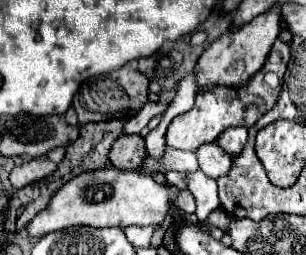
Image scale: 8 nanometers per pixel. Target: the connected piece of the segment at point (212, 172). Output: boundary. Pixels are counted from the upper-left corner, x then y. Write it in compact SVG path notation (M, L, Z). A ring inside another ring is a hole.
M207 143L197 149L197 161L199 169L209 175L211 179L219 179L221 175L227 175L231 167L231 155L227 155L217 143Z

